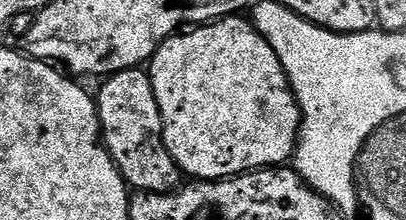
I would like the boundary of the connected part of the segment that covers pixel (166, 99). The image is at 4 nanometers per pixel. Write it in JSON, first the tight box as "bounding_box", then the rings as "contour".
{"bounding_box":[148,16,302,181],"contour":[[[245,16],[223,17],[217,21],[191,28],[189,31],[175,33],[150,58],[148,72],[152,87],[156,91],[156,103],[160,107],[162,138],[166,149],[172,155],[174,162],[178,164],[179,170],[185,176],[187,173],[187,178],[200,181],[224,181],[228,177],[240,177],[251,171],[282,167],[293,158],[294,148],[298,145],[298,133],[302,129],[302,112],[298,106],[298,100],[294,98],[294,92],[290,89],[290,81],[286,77],[286,72],[276,51],[272,51],[269,43]]]}

